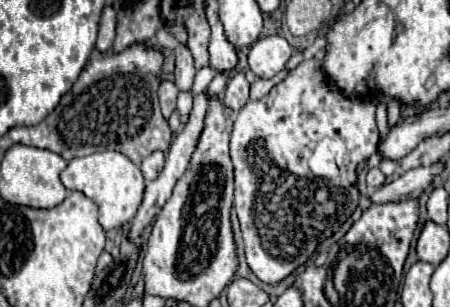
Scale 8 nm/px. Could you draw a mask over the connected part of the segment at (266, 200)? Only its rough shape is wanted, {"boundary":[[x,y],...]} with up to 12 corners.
{"boundary":[[300,63],[234,119],[248,267],[276,285],[360,203],[376,105]]}

